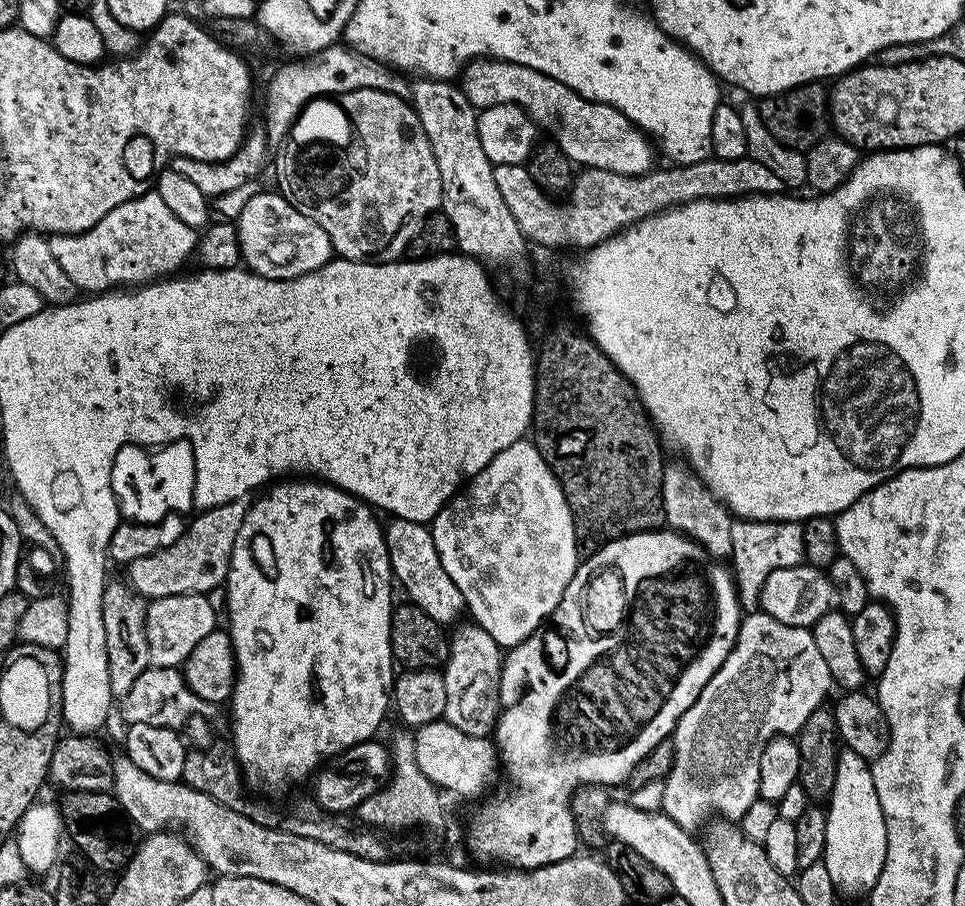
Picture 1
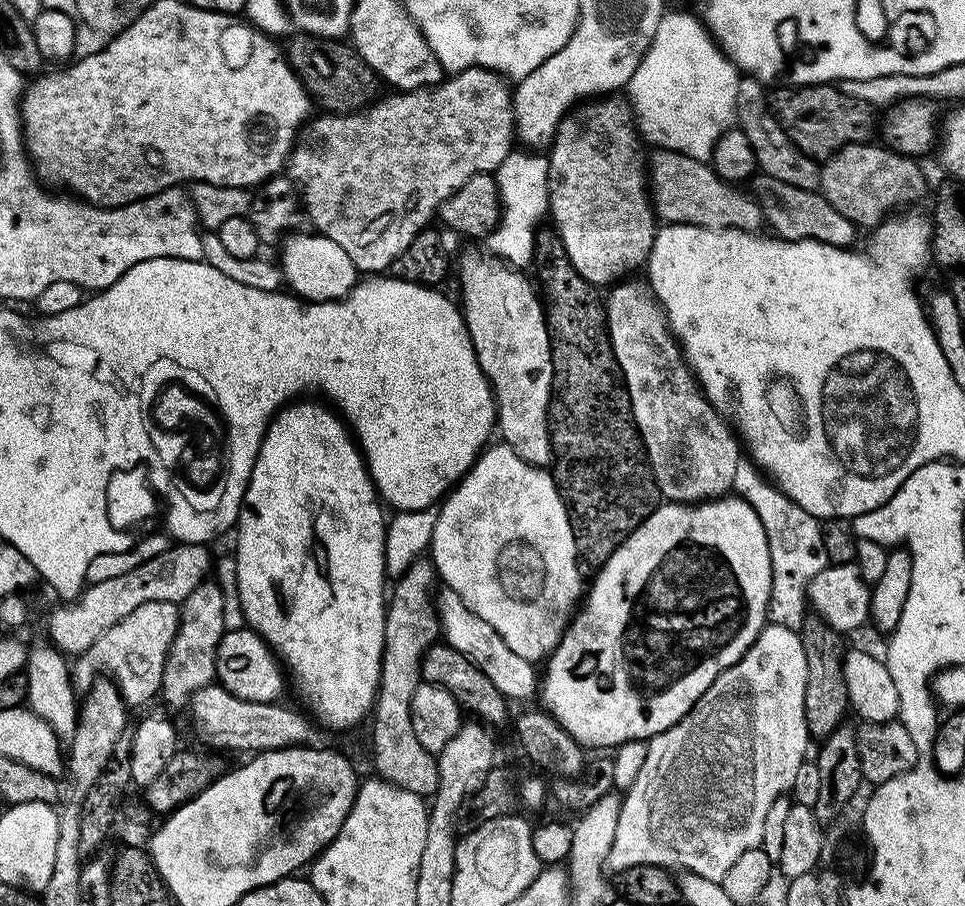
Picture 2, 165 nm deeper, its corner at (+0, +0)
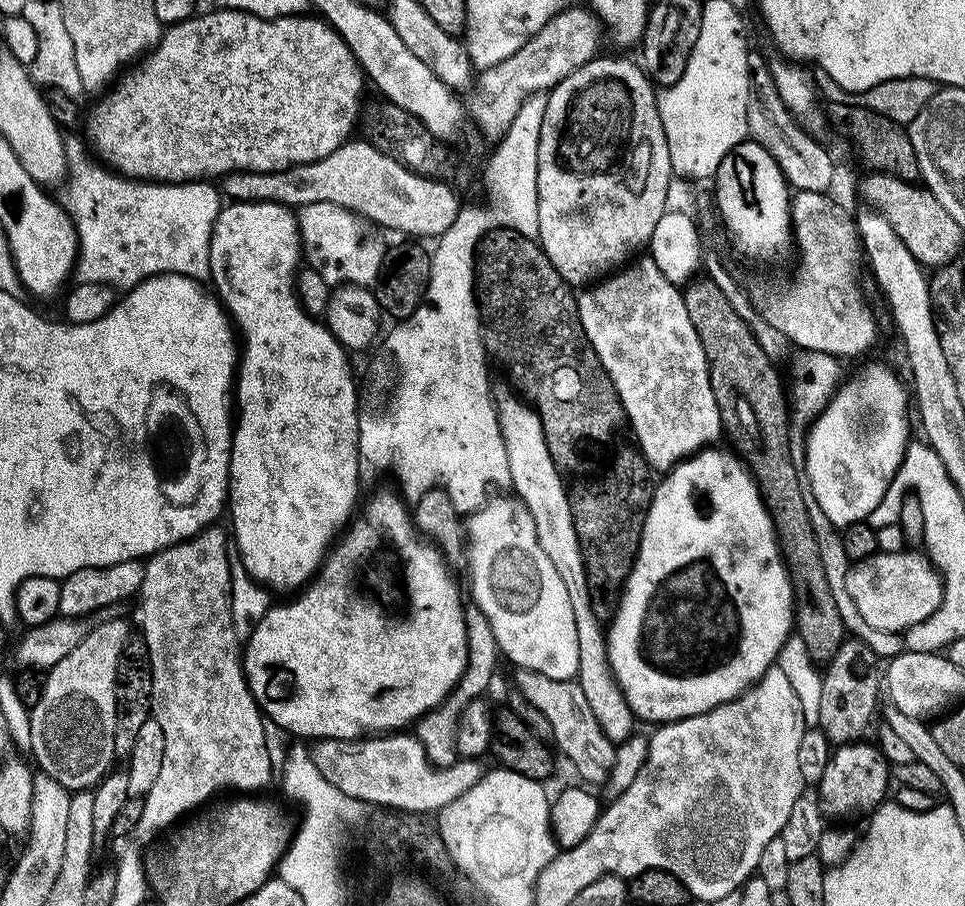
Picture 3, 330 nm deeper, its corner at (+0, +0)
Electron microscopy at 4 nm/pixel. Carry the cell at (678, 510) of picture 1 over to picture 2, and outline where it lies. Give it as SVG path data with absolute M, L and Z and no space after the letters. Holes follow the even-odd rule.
M620 282L611 289L612 292L606 296L604 306L604 317L612 324L612 336L616 344L617 355L620 356L620 363L624 365L624 371L628 373L629 388L627 394L629 396L630 406L634 414L633 423L638 429L644 433L645 440L648 440L648 449L652 453L652 462L655 464L656 475L663 484L665 493L668 496L677 497L680 504L694 504L706 500L714 500L723 497L725 494L732 492L732 483L734 482L734 470L738 470L738 462L742 459L742 444L738 439L737 433L731 424L721 416L713 404L704 395L701 387L696 382L696 377L692 375L691 368L688 367L688 361L684 358L684 349L680 347L680 341L677 340L675 334L668 326L668 317L664 315L664 309L661 308L653 297L649 285L641 282L641 284L624 284L628 282Z

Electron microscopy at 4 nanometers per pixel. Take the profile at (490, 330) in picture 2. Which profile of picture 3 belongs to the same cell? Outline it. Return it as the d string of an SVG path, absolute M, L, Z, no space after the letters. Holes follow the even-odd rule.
M506 402L505 405L501 405L501 420L504 422L504 445L510 488L517 492L515 495L518 500L528 508L536 527L538 542L546 552L546 558L550 558L550 562L554 564L554 570L562 574L562 582L566 582L566 590L570 594L578 632L575 653L579 658L579 670L576 681L582 686L592 716L599 722L604 736L614 744L622 743L633 735L632 726L636 716L612 674L605 629L602 624L600 628L595 614L592 613L593 597L584 575L584 555L580 552L580 543L576 537L571 503L566 502L563 493L560 492L553 461L548 460L550 450L545 450L543 440L540 440L540 426L536 424L533 414L526 408Z

